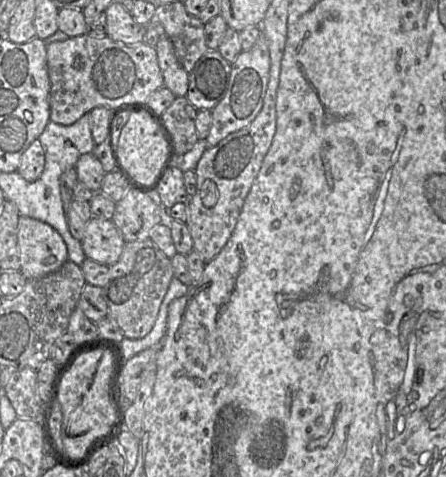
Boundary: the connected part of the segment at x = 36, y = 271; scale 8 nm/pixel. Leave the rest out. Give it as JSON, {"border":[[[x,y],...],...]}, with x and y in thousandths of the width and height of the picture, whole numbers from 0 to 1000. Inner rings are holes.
{"border":[[[43,453],[38,507],[43,570],[61,587],[110,577],[152,547],[152,526],[139,495],[96,463]]]}

